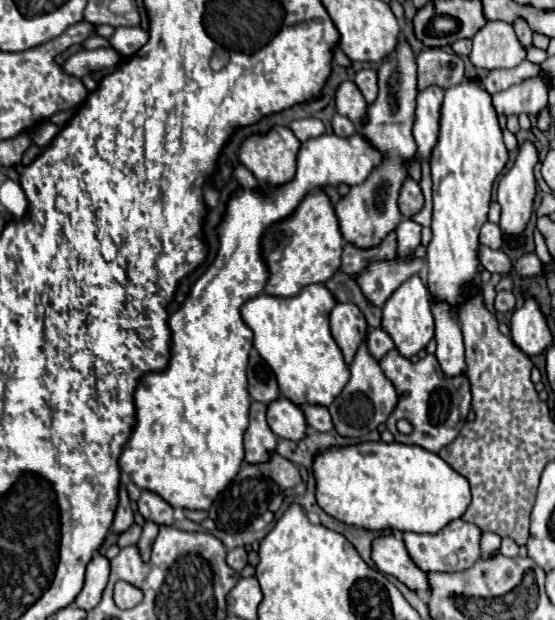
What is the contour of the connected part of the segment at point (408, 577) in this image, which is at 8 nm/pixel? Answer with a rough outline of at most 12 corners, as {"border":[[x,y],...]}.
{"border":[[377,536],[371,560],[407,588],[429,592],[401,538]]}

